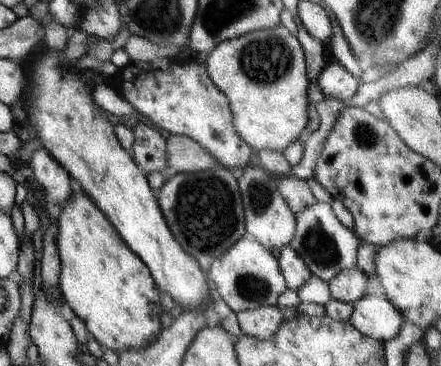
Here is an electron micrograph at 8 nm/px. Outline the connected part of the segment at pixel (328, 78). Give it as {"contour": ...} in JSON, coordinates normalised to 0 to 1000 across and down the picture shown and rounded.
{"contour":[[[760,169],[737,180],[719,224],[737,257],[778,279],[800,268],[816,238],[812,219]]]}

